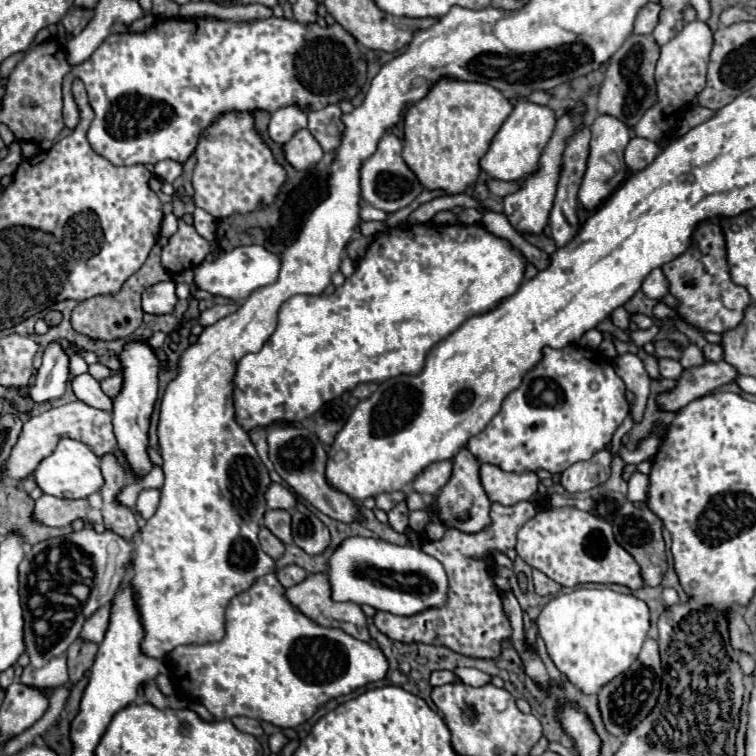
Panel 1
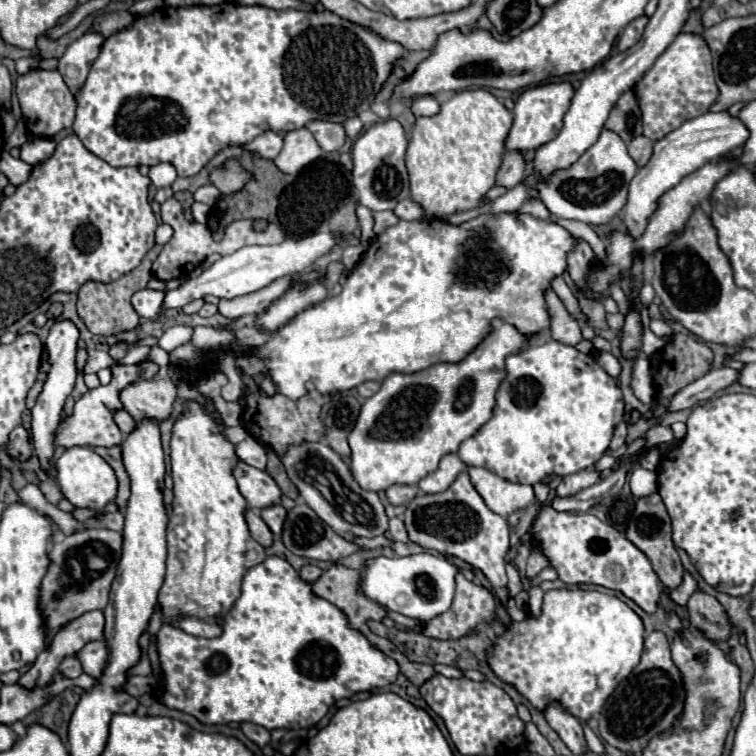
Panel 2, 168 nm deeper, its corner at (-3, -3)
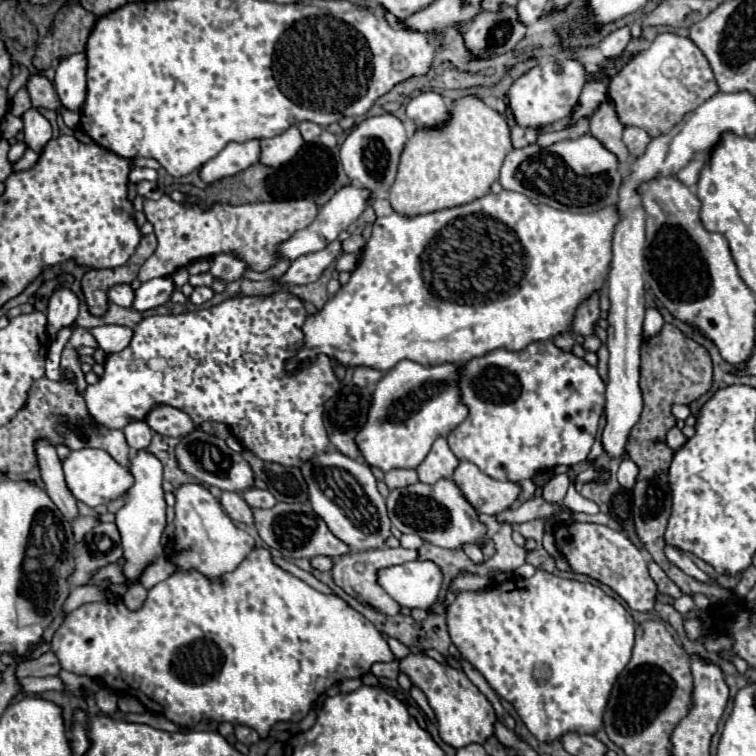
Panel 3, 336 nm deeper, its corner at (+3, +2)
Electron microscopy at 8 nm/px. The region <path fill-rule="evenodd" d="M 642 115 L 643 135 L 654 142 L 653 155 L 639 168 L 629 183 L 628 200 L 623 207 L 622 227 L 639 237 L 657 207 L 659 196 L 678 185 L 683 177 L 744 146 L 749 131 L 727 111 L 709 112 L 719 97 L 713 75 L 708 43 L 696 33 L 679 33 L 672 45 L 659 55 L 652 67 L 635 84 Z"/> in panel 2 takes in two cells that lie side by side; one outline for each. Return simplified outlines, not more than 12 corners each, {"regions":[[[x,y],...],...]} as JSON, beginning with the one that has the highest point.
{"regions":[[[679,33],[635,84],[643,135],[719,97],[704,37]],[[727,111],[706,112],[654,142],[629,183],[622,227],[639,237],[659,196],[744,146]]]}

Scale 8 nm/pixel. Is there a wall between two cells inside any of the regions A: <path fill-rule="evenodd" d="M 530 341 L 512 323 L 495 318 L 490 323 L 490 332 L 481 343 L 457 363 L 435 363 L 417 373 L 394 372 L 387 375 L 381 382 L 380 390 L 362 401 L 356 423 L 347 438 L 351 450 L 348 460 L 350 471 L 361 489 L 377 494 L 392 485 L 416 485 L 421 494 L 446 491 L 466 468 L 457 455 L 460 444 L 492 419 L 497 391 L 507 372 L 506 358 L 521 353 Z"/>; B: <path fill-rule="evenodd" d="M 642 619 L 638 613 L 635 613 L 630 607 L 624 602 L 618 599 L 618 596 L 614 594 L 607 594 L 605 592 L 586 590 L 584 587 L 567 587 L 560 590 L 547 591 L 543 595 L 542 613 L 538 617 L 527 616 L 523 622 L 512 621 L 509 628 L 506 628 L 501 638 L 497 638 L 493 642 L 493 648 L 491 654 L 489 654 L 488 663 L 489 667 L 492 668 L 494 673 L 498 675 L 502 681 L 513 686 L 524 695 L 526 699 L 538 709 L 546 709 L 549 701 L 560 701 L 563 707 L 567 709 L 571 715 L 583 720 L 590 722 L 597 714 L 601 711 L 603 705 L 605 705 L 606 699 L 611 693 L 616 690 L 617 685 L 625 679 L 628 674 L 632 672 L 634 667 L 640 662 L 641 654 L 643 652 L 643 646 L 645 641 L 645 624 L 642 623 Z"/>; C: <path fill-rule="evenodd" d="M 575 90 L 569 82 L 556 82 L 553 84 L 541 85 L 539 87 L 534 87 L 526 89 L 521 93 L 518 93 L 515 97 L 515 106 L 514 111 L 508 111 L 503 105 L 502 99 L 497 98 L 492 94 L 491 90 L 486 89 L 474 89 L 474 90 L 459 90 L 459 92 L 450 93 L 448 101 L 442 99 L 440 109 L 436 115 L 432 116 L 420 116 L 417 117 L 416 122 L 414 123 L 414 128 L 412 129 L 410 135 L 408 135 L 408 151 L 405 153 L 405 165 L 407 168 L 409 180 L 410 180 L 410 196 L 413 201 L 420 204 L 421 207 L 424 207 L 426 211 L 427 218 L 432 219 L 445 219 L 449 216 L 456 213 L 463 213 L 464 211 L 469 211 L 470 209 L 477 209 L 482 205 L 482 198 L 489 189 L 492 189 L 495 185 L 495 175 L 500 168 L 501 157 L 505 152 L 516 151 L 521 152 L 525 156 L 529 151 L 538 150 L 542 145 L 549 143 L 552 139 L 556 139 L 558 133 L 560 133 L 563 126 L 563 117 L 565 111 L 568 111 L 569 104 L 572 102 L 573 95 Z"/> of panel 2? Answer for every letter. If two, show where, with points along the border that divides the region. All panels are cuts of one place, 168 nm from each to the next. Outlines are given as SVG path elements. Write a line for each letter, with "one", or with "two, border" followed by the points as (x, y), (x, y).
A: two, border (456, 453), (449, 452), (446, 454), (439, 461), (437, 467), (426, 474), (417, 485)
B: one
C: two, border (513, 112), (512, 124), (504, 139), (505, 151)

